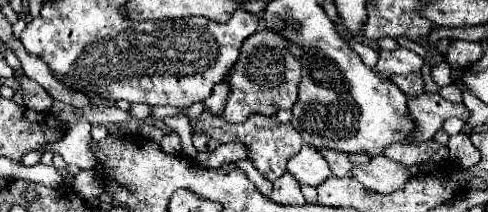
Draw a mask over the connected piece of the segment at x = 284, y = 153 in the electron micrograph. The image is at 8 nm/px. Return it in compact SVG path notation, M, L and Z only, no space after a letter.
M208 110L202 112L202 116L198 118L198 122L202 122L202 132L212 136L214 140L218 140L220 144L226 144L226 142L242 142L244 146L248 146L250 150L250 160L254 162L254 166L262 172L264 178L268 178L270 182L274 182L276 178L284 176L288 170L286 170L286 164L288 160L300 152L300 148L304 146L304 140L302 136L294 130L292 124L278 124L276 116L260 116L260 114L254 114L248 118L248 122L244 124L228 124L222 120L222 116L212 116Z

